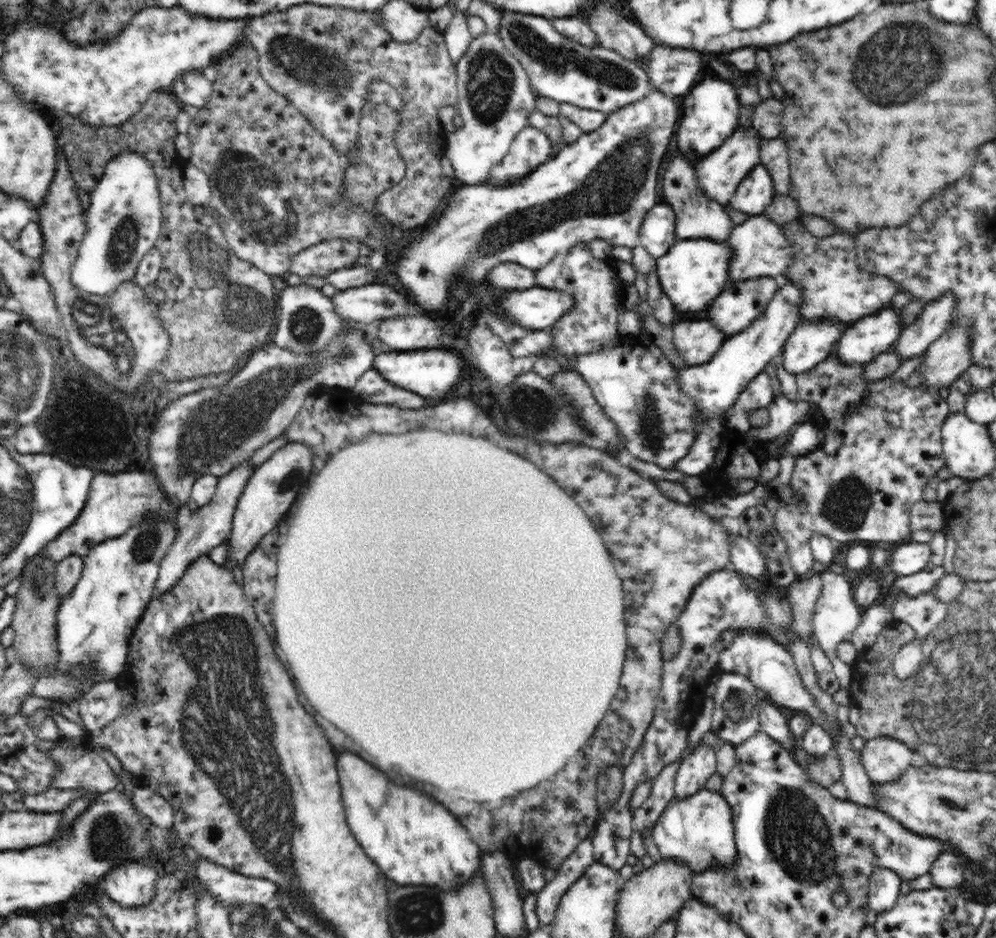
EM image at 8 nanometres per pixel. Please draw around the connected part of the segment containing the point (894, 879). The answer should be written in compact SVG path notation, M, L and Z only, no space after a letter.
M875 868L866 892L866 902L869 904L869 908L878 913L894 908L901 895L901 882L901 878L893 870Z

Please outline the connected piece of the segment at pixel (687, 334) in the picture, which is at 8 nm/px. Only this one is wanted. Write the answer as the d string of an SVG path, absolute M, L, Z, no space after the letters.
M710 319L681 321L672 327L672 343L688 366L708 362L727 339Z

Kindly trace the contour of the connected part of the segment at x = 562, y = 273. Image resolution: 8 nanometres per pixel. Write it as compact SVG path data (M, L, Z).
M576 244L568 253L557 255L544 268L534 271L536 285L542 288L561 290L574 297L576 306L558 318L552 326L546 328L554 335L552 345L560 355L583 355L597 351L602 347L611 347L613 340L619 336L617 331L619 306L623 304L623 289L612 264L612 260L597 260L590 253L588 244Z

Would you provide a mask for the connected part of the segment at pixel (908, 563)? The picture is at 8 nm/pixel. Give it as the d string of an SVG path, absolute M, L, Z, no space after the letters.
M910 541L898 546L892 554L888 555L890 569L897 575L909 575L924 571L924 567L930 562L932 550L929 544Z

